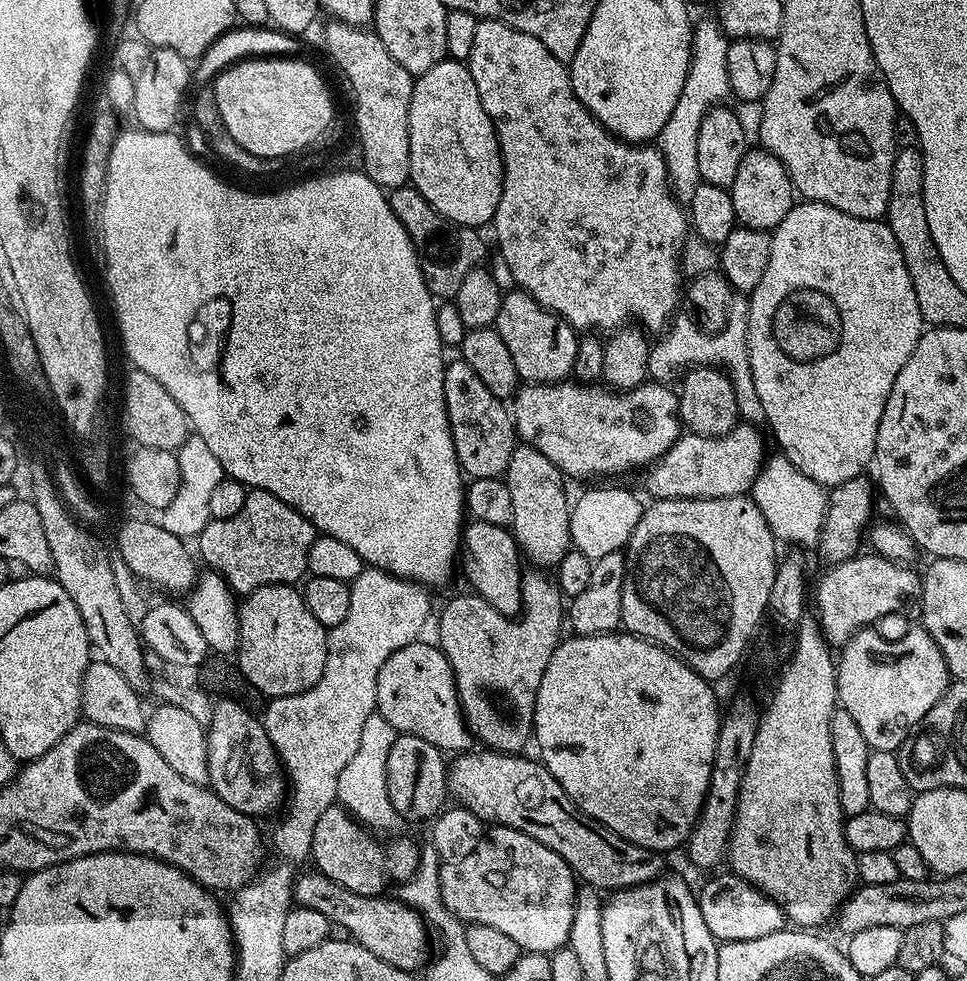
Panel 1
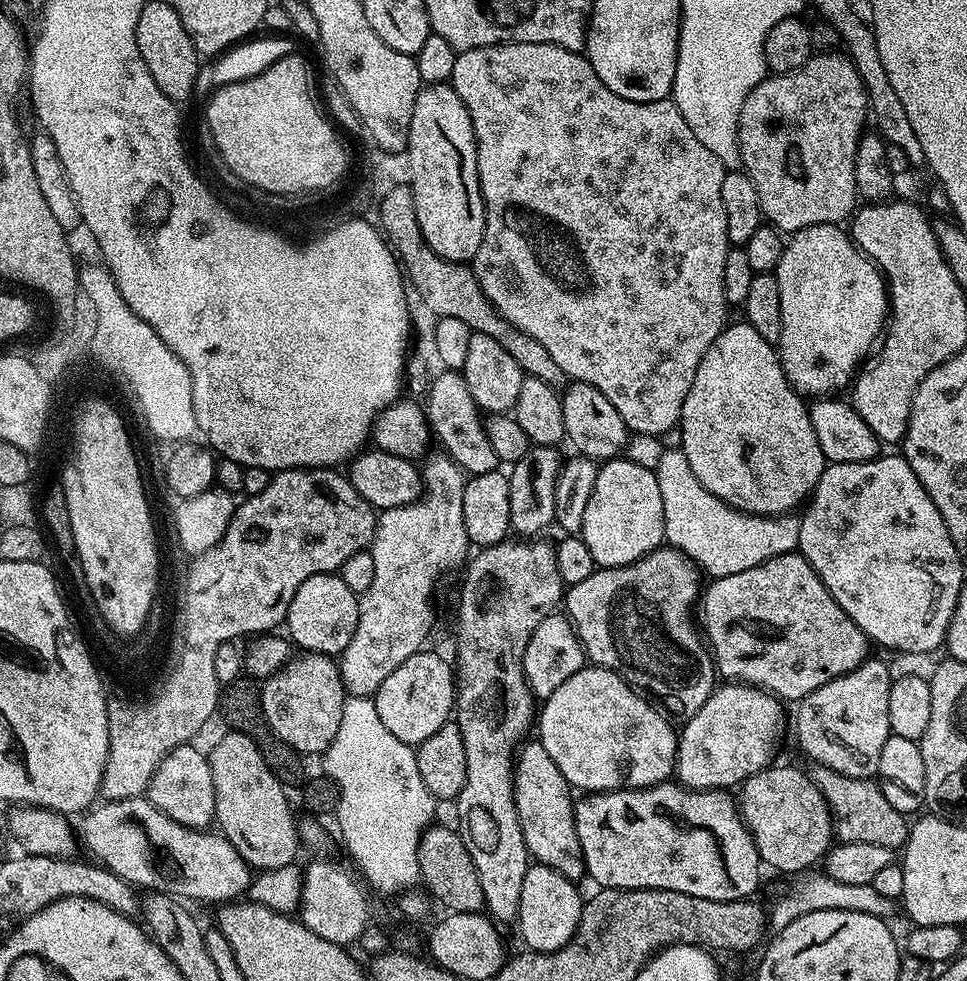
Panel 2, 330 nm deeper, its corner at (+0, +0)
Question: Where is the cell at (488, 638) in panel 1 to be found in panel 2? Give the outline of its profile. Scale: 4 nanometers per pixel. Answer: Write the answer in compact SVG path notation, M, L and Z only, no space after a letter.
M509 538L501 544L479 549L467 561L463 572L460 605L456 608L454 671L458 687L454 723L462 730L462 742L466 746L466 782L454 801L454 807L460 819L460 837L470 854L470 862L474 862L478 882L482 882L487 915L504 925L511 920L513 923L520 915L522 878L526 878L526 870L530 867L528 847L522 838L512 785L514 757L522 741L529 735L528 727L531 724L533 727L538 712L537 701L524 677L522 658L526 654L526 642L530 642L530 634L538 630L538 622L553 615L561 607L566 586L558 574L556 549L551 543L548 545L544 538Z

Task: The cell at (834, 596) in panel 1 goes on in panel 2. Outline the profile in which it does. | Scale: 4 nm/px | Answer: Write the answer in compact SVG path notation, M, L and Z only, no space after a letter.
M799 551L780 554L739 574L715 577L697 601L696 618L709 646L717 673L733 683L750 684L781 702L805 700L818 686L850 674L869 659L868 635L834 602L822 578Z

